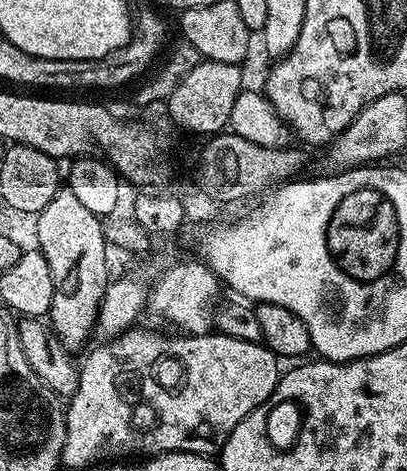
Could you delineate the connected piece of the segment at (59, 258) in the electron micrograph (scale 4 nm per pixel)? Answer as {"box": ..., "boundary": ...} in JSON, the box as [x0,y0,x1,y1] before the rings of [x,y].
{"box":[34,188,109,352],"boundary":[[[60,188],[55,193],[53,200],[45,204],[45,208],[34,219],[35,238],[37,248],[45,256],[49,264],[49,270],[53,272],[53,304],[49,315],[49,326],[55,337],[60,338],[63,345],[71,352],[78,352],[87,341],[91,334],[96,333],[99,309],[103,303],[103,297],[107,291],[109,281],[105,268],[106,246],[109,241],[108,235],[103,235],[104,224],[101,218],[80,203],[73,192],[68,188]]]}

